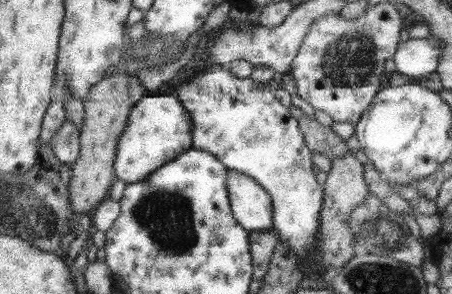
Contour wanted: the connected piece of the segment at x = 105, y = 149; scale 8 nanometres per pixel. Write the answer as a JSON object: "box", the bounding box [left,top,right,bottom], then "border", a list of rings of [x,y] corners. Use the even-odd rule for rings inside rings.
{"box":[70,69,148,215],"border":[[[124,69],[108,79],[95,84],[84,99],[84,118],[82,127],[82,153],[77,163],[72,165],[73,177],[70,183],[70,196],[74,213],[84,215],[97,203],[101,203],[113,185],[113,163],[117,139],[129,123],[130,109],[148,95],[136,76],[126,76]]]}

